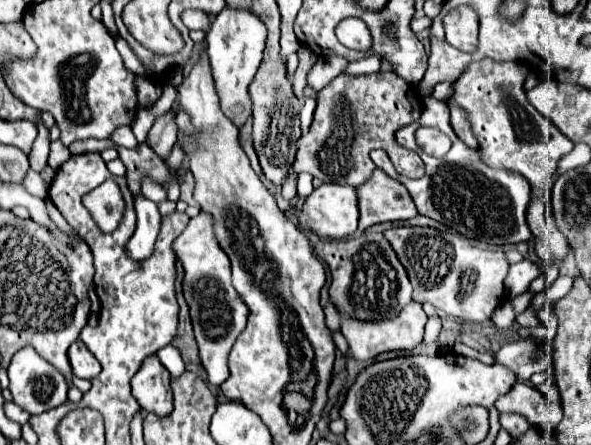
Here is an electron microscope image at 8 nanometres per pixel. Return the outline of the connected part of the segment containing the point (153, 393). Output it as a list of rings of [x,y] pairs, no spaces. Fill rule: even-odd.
[[[149,355],[141,369],[131,379],[133,397],[139,401],[141,409],[165,417],[173,411],[173,393],[169,387],[169,373],[163,369],[155,355]]]

